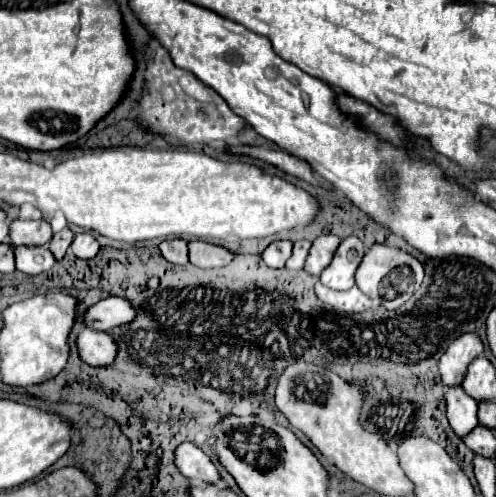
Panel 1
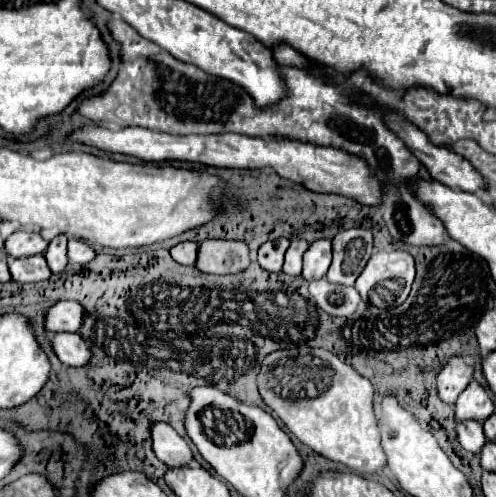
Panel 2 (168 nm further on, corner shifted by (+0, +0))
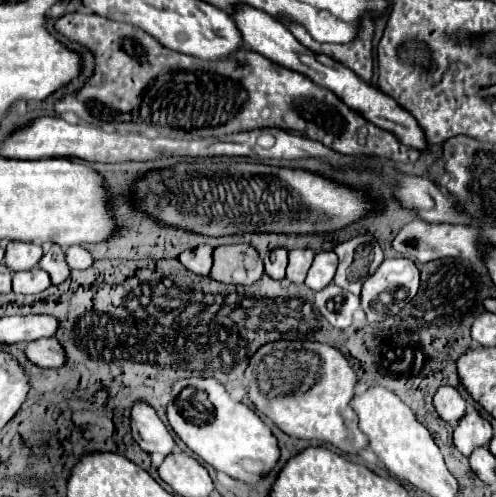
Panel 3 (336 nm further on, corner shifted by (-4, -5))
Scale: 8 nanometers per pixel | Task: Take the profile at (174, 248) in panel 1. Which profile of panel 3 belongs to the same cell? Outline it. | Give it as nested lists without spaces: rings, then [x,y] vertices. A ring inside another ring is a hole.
[[[198,246],[194,250],[184,250],[178,260],[184,268],[188,268],[194,274],[206,276],[212,268],[212,246]]]

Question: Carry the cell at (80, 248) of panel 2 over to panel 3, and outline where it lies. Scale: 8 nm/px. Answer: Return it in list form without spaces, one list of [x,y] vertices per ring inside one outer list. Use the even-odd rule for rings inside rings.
[[[70,246],[66,250],[66,262],[70,268],[78,268],[78,270],[84,270],[84,268],[90,268],[92,266],[92,256],[86,248],[82,246]]]

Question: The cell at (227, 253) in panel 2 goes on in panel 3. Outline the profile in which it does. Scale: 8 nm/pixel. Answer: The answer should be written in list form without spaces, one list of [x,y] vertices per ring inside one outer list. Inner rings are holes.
[[[232,244],[232,246],[218,246],[214,248],[214,264],[210,270],[210,278],[234,284],[234,286],[250,286],[252,282],[260,280],[264,274],[262,260],[250,244]]]

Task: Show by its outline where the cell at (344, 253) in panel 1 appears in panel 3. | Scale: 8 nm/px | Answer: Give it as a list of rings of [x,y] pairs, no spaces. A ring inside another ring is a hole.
[[[362,234],[354,236],[334,248],[340,258],[334,282],[354,294],[360,294],[362,282],[380,266],[384,260],[382,248],[378,246],[374,236]]]

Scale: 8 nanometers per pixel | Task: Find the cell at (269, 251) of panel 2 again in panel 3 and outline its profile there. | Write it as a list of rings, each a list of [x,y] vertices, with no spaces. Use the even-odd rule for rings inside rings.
[[[274,248],[264,256],[264,270],[270,278],[280,280],[284,278],[284,270],[286,270],[286,262],[288,262],[288,250],[284,248]]]

